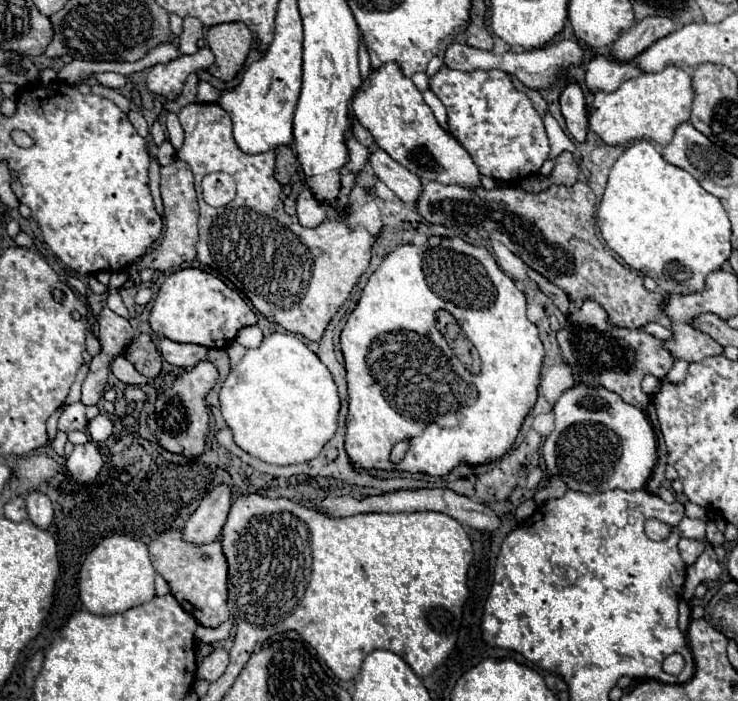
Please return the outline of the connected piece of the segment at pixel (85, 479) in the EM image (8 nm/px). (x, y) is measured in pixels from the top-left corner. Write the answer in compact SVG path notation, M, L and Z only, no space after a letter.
M94 441L76 445L64 463L64 471L68 479L72 483L82 483L82 485L92 485L98 473L102 471L102 467L104 467L104 457Z

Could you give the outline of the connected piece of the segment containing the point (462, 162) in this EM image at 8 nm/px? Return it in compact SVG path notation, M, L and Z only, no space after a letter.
M396 63L382 65L378 71L372 71L366 81L362 81L360 91L352 99L352 111L356 119L372 133L376 145L394 161L412 173L418 173L422 181L482 187L482 175L472 157L440 123L436 123L436 117L424 103L422 93L408 77L402 75Z

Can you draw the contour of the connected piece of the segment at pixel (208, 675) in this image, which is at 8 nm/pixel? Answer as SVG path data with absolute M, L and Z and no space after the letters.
M214 649L200 665L198 665L198 671L196 671L196 679L203 679L208 683L214 683L224 671L226 671L226 665L228 665L228 651L224 649Z

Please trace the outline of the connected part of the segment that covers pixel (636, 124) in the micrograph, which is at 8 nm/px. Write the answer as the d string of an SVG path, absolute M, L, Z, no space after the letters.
M668 65L660 73L642 73L624 81L614 93L594 91L592 97L588 123L606 145L626 145L634 139L650 139L660 145L668 145L674 129L690 119L694 91L690 75L676 65Z

